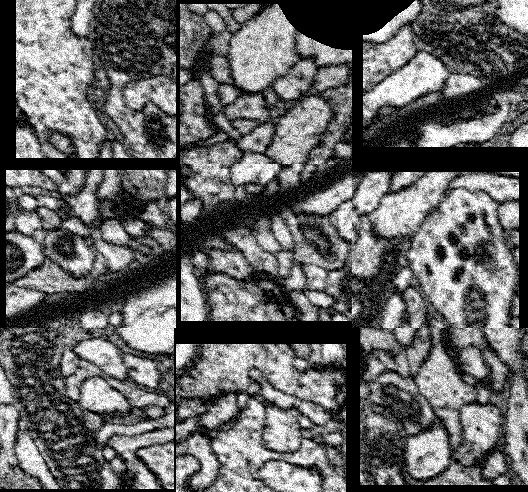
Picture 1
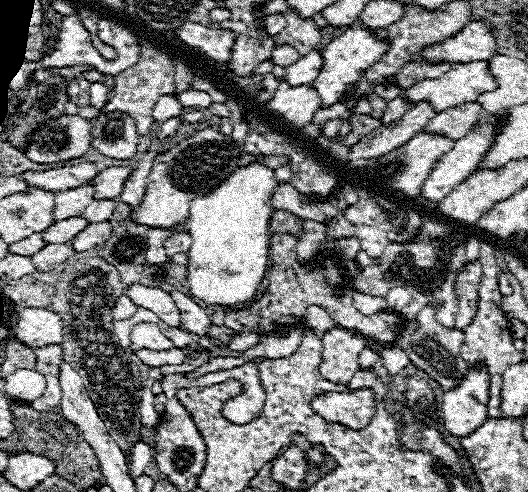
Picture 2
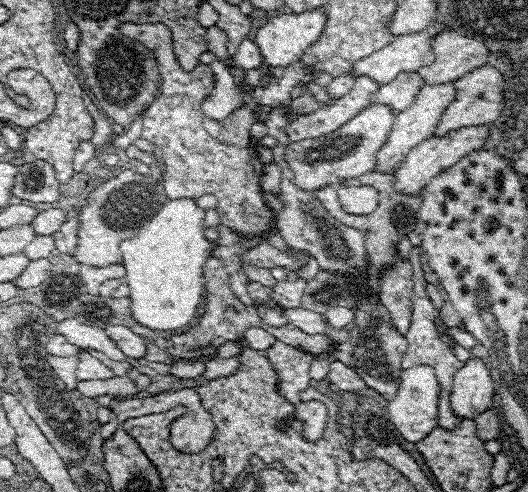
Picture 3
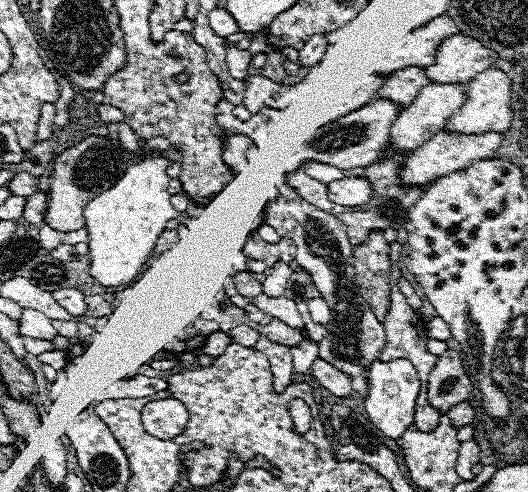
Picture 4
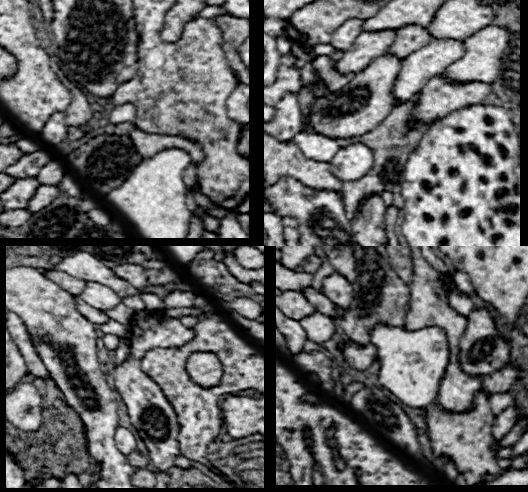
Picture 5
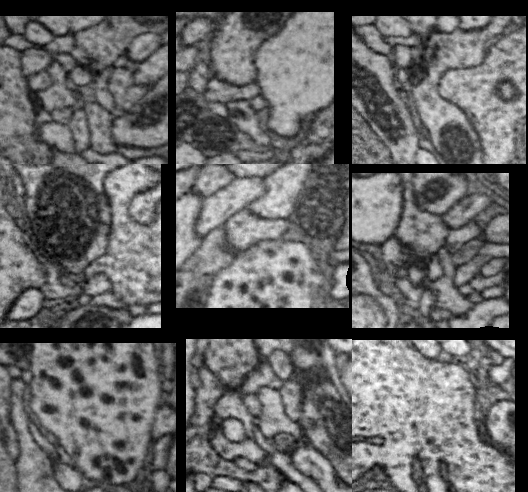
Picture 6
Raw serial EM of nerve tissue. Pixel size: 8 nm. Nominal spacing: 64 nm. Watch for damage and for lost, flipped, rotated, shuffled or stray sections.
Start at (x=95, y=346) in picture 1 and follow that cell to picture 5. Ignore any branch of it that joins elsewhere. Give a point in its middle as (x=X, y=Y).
(x=82, y=265)

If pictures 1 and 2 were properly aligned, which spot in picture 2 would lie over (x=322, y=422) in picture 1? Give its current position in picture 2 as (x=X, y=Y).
(x=377, y=355)

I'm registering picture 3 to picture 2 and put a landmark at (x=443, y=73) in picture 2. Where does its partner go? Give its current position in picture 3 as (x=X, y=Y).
(x=375, y=51)

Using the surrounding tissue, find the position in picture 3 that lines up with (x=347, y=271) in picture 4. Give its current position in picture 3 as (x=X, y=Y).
(x=370, y=281)

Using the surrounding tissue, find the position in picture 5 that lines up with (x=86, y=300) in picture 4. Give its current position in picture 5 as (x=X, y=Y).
(x=156, y=274)

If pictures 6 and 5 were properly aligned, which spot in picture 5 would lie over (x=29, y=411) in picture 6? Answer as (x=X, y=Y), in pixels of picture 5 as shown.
(x=400, y=235)

